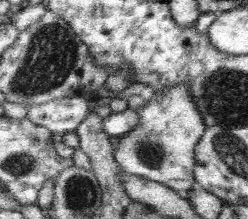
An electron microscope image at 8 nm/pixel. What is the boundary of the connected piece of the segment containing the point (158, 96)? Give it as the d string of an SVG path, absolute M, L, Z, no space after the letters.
M171 86L165 93L154 93L135 112L138 112L139 125L120 138L115 150L115 159L121 170L165 184L178 193L195 189L198 186L195 175L196 149L208 125L201 110L197 109L191 86Z

